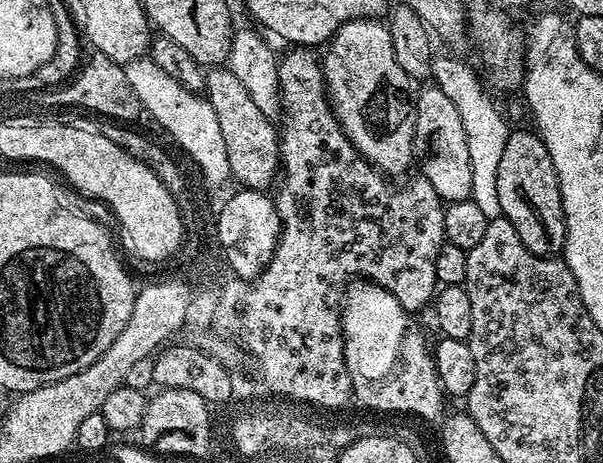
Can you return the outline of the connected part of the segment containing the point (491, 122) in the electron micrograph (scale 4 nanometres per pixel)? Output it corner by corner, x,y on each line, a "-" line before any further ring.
436,54
430,60
430,76
434,84
443,91
446,97
451,99
459,112
465,129
465,137
467,137
467,148
473,174
471,200
490,221
501,216
495,175
498,173
499,158
503,155
503,149
511,129
510,126
507,127
506,121
497,111
494,103
485,95
484,84
479,78
478,72
476,75
465,62
460,60
460,56
446,54

